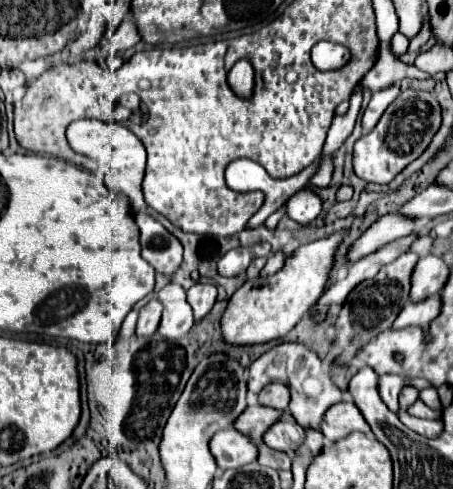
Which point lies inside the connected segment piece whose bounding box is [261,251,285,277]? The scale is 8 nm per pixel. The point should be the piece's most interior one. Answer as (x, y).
(275, 263)

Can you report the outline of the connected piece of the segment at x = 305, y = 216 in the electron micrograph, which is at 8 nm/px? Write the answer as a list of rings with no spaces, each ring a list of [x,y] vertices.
[[[303,187],[301,191],[297,191],[295,195],[289,197],[285,207],[287,207],[287,215],[293,221],[297,221],[301,225],[309,225],[311,221],[315,221],[321,215],[323,201],[315,191]]]

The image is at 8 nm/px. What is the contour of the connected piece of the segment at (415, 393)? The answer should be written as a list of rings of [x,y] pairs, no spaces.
[[[411,385],[403,387],[403,391],[401,391],[401,395],[399,395],[401,409],[403,409],[403,411],[407,411],[407,407],[409,407],[411,403],[415,403],[417,399],[419,399],[419,389],[415,389],[415,387],[411,387]]]

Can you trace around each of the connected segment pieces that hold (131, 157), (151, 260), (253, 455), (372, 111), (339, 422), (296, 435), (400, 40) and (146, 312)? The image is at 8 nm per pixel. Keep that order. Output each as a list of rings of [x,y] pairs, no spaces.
[[[77,119],[67,125],[67,141],[73,147],[73,151],[87,155],[95,159],[99,165],[109,165],[109,171],[105,175],[107,187],[117,195],[123,197],[129,205],[131,211],[147,211],[147,203],[141,191],[141,181],[145,175],[145,147],[143,143],[123,125],[119,123],[107,123],[107,121],[97,121],[97,119]]]
[[[135,215],[141,235],[141,257],[159,273],[175,273],[183,259],[183,245],[151,215]]]
[[[233,427],[227,431],[219,431],[211,439],[209,447],[221,469],[237,469],[257,461],[259,457],[259,447],[255,439],[247,437],[241,431],[235,431]]]
[[[393,85],[389,89],[383,89],[379,93],[373,93],[373,97],[371,97],[371,101],[369,101],[369,105],[367,105],[365,113],[363,113],[363,119],[361,119],[363,133],[369,133],[377,125],[379,117],[385,113],[385,109],[391,105],[391,101],[397,95],[399,95],[399,85]]]
[[[351,401],[337,403],[335,407],[331,407],[331,411],[327,411],[327,415],[323,417],[321,431],[323,431],[325,439],[329,439],[331,443],[347,437],[353,431],[361,431],[367,437],[373,437],[373,433],[369,429],[367,421],[363,419],[361,411]]]
[[[289,411],[283,413],[281,423],[275,423],[275,427],[271,427],[263,435],[265,445],[269,445],[271,449],[277,449],[277,451],[285,451],[285,453],[297,451],[297,447],[303,443],[303,439],[305,439],[305,431],[295,423],[295,419],[291,419]]]
[[[395,33],[393,37],[391,37],[391,51],[399,57],[399,55],[403,55],[405,51],[407,51],[407,47],[409,47],[409,39],[403,35],[403,33]]]
[[[157,299],[149,301],[141,311],[139,311],[139,321],[137,321],[137,335],[147,337],[153,335],[159,327],[161,321],[161,303],[157,303]]]

